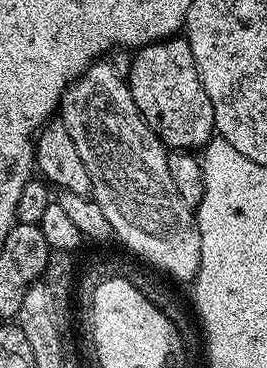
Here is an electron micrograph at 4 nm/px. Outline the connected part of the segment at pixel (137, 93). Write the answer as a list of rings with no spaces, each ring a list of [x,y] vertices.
[[[184,37],[161,39],[159,43],[137,48],[133,55],[128,82],[132,101],[136,101],[136,109],[140,109],[146,124],[157,133],[167,148],[201,152],[216,135],[214,110],[212,101],[208,101],[208,93],[204,93],[190,43]]]

